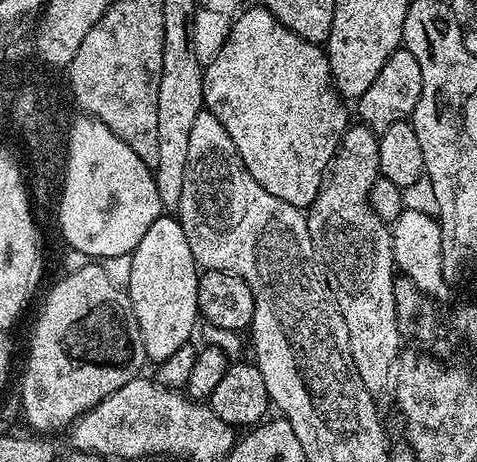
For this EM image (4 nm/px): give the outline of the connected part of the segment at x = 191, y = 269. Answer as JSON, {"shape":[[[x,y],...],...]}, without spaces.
{"shape":[[[160,214],[130,255],[132,270],[125,291],[141,326],[147,359],[158,362],[181,350],[192,339],[195,320],[200,319],[197,286],[201,269],[193,258],[193,250],[189,250],[185,230],[171,214]]]}

